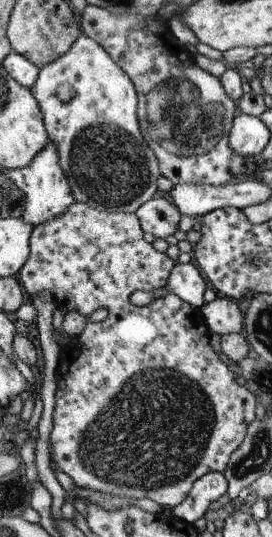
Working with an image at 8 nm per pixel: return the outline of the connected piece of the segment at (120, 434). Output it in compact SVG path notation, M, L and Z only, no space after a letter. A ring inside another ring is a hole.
M79 34L64 55L56 57L54 61L46 63L39 69L34 89L29 91L40 107L47 139L50 139L56 145L60 169L68 179L74 202L64 209L64 213L60 213L60 217L54 217L46 223L40 223L32 229L28 241L29 255L17 273L18 281L22 283L24 291L30 297L37 295L40 291L48 291L48 293L52 293L56 305L62 313L74 311L74 313L86 317L84 319L86 323L84 323L80 335L68 340L67 344L63 346L64 349L60 351L60 359L58 359L58 367L56 367L52 427L48 437L50 459L52 459L54 467L66 474L77 487L86 487L86 489L92 489L92 491L98 491L98 493L123 496L127 499L147 498L163 508L172 510L178 503L184 501L196 479L209 472L223 473L232 451L244 441L246 427L255 418L254 396L241 384L236 369L226 367L214 353L210 346L209 333L204 327L202 313L198 307L193 308L172 293L166 293L164 297L156 297L144 307L136 307L129 301L129 297L134 291L151 292L164 287L170 269L175 265L175 262L168 255L158 253L152 248L151 244L144 241L142 238L143 232L139 227L138 219L134 215L134 211L142 203L158 194L156 179L161 175L158 173L158 161L145 145L138 129L138 119L136 119L137 98L134 85L132 85L130 79L110 59L108 53L100 45ZM96 309L106 309L108 315L106 315L104 321L92 323L89 317Z

